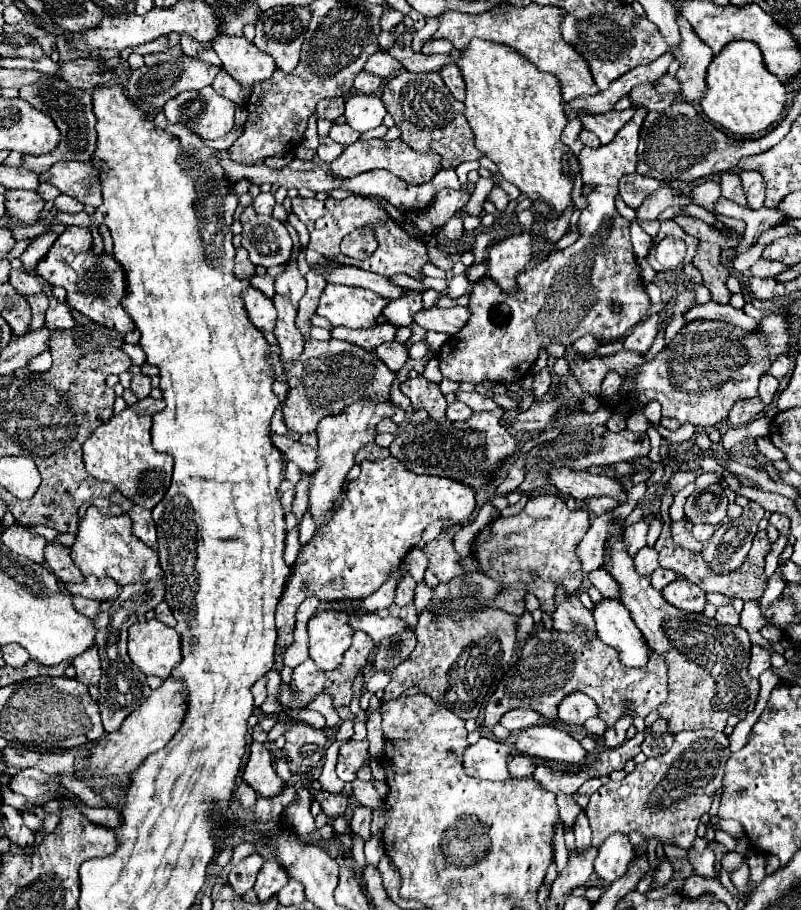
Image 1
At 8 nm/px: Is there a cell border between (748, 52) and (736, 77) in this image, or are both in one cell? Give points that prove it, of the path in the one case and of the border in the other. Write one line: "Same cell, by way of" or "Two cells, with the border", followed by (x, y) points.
Same cell, by way of (744, 66)

